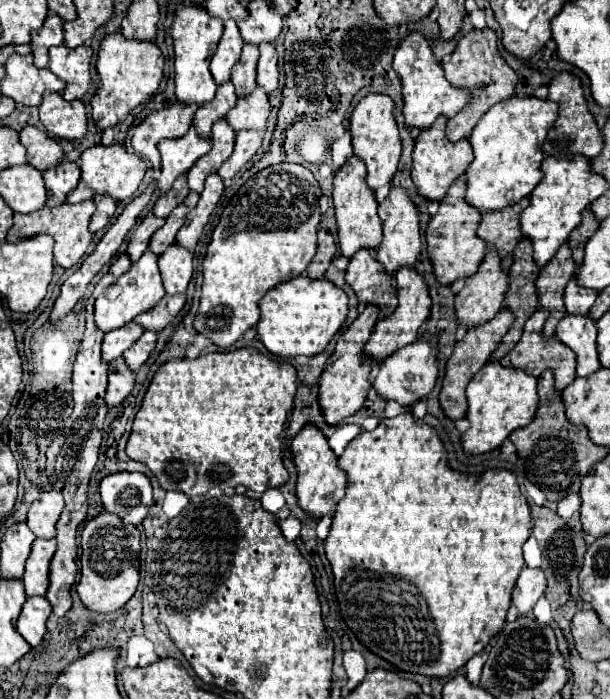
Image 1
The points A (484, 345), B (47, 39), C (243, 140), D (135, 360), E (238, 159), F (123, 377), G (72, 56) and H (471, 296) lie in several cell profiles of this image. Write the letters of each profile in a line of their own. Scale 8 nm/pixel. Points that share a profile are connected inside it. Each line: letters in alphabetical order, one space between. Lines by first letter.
A
B
C E
D
F
G
H

